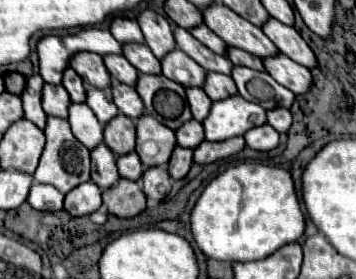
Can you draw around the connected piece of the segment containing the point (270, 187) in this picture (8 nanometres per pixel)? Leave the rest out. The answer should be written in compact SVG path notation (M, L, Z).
M243 162L215 176L203 188L189 216L189 232L195 246L207 258L223 262L261 260L283 244L297 242L303 230L305 214L295 194L291 174L265 164Z

